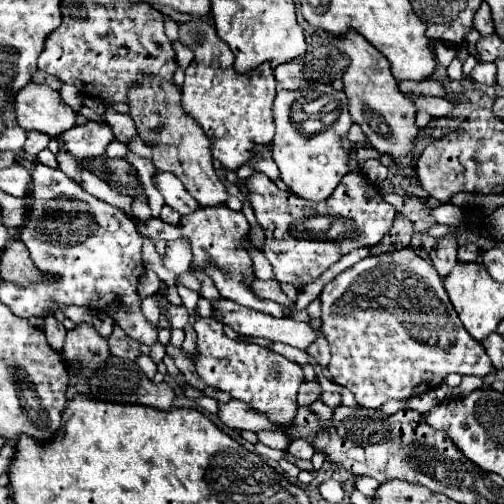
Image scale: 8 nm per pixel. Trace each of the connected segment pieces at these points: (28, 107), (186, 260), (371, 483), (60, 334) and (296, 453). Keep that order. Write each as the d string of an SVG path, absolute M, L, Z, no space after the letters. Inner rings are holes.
M29 82L15 98L17 124L23 130L41 130L49 136L59 136L75 126L75 112L67 106L59 92L47 84Z
M173 240L167 244L163 264L173 274L183 274L191 270L191 260L193 260L193 254L191 254L191 246L187 244L187 240Z
M359 476L357 482L355 482L355 488L359 492L363 492L367 498L373 498L375 496L375 490L379 488L379 482L375 478L369 478L369 476Z
M53 312L45 316L45 324L43 324L43 332L47 336L47 342L51 344L51 348L55 348L57 352L61 352L63 348L63 340L65 340L65 326L61 322L55 320Z
M297 439L291 441L288 448L289 453L291 453L296 458L301 458L301 460L311 460L315 450L306 440Z

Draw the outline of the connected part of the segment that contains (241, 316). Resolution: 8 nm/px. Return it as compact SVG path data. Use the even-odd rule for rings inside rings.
M227 298L215 300L213 310L221 316L223 324L231 326L241 336L259 336L273 342L285 342L301 350L305 350L315 340L315 332L307 322L273 318L259 310L239 306L237 302Z

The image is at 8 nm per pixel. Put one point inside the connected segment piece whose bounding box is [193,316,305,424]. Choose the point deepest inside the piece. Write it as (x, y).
(267, 381)

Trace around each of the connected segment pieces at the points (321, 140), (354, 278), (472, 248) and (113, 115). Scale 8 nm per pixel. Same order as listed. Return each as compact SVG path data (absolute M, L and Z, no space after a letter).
M277 98L273 104L273 118L277 124L277 132L273 138L273 160L281 170L281 180L291 188L293 194L307 198L307 200L325 200L331 196L335 186L341 182L341 178L347 174L347 160L351 152L351 142L347 140L347 132L353 124L347 104L341 104L341 116L335 124L331 124L327 130L305 136L289 118L287 98Z
M409 246L381 256L367 256L331 280L321 292L321 322L321 330L331 346L331 364L327 368L333 382L349 388L355 400L367 408L377 408L393 398L407 400L431 392L451 372L461 376L493 372L481 342L473 340L463 328L433 264L419 258Z
M465 244L459 248L459 260L461 262L475 262L479 256L479 248L475 244Z
M107 108L107 112L105 112L103 118L107 120L107 124L111 124L111 128L115 132L115 138L119 142L129 144L131 138L137 136L137 128L135 128L133 120L129 118L129 114L119 114L119 112L113 112L113 110Z

